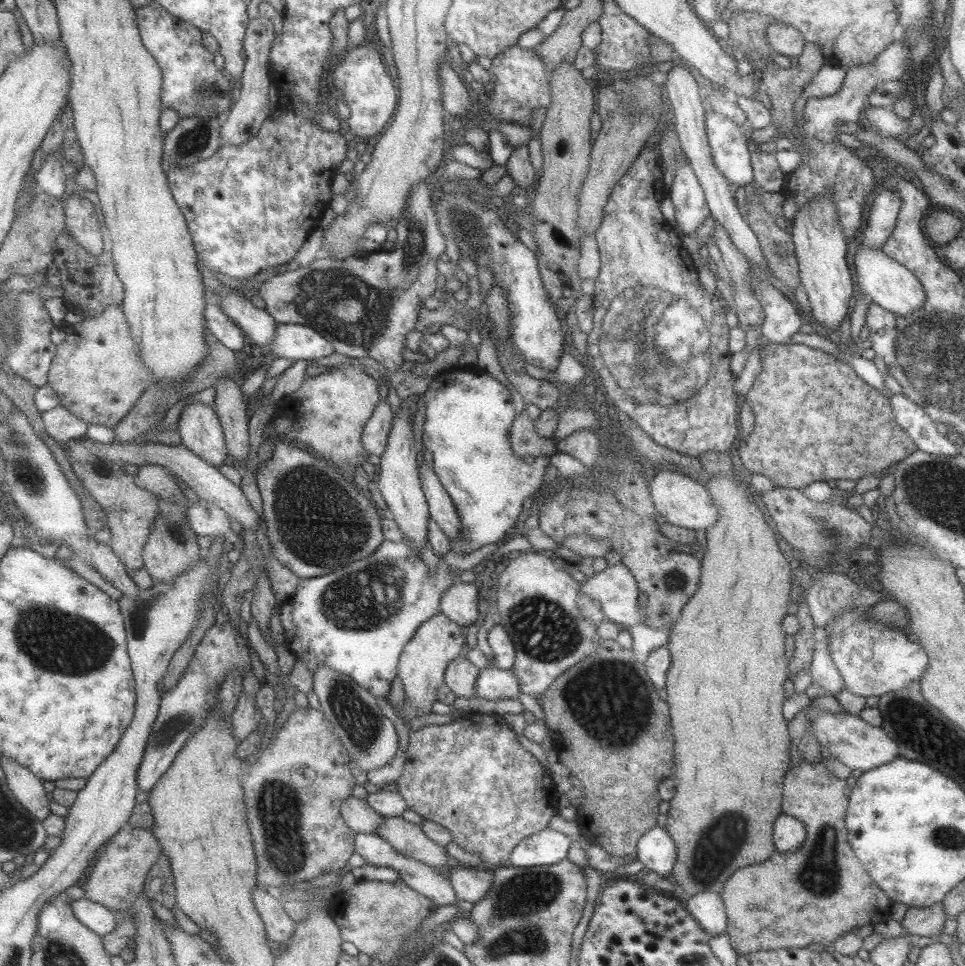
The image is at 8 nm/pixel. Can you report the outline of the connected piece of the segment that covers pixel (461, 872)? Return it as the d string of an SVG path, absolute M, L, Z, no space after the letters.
M452 863L445 868L448 873L448 880L454 890L455 896L458 900L466 900L475 904L479 902L487 890L489 884L493 880L491 870L475 870L474 868L460 868Z

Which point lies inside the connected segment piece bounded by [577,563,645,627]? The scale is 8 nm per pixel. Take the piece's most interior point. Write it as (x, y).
(616, 590)

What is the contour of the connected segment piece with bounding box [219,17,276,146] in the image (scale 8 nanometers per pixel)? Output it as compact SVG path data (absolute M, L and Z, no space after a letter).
M258 17L251 19L246 26L242 40L245 61L241 70L241 87L239 96L231 102L231 106L219 128L219 139L221 145L237 146L245 143L261 127L261 123L268 117L269 113L269 92L270 80L268 76L268 56L271 41L276 37L271 20Z

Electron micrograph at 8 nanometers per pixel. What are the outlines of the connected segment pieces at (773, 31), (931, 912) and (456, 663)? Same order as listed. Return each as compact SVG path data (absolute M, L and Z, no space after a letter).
M774 20L765 28L765 40L774 53L783 54L792 60L803 50L804 38L801 34L793 26Z
M935 903L923 908L909 906L899 923L908 934L933 937L941 934L946 918L943 905Z
M459 655L448 662L444 672L444 684L453 692L455 697L464 699L475 696L474 683L479 670L469 660Z

